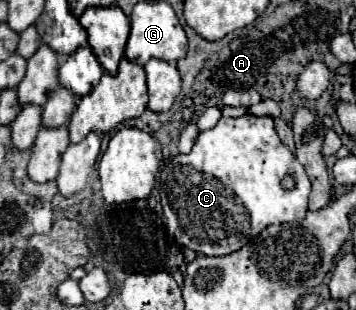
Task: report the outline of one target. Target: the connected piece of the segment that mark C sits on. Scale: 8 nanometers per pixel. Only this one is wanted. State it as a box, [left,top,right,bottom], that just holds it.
[159,114,311,256]

